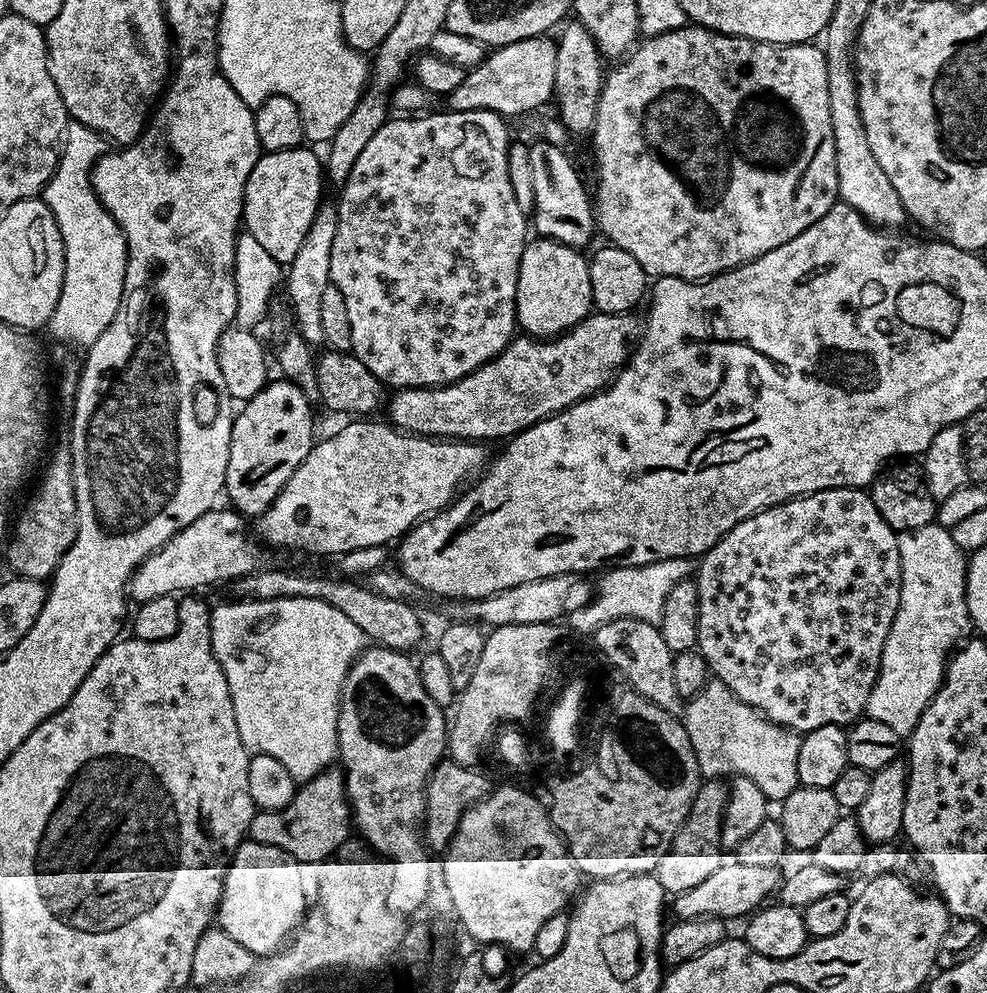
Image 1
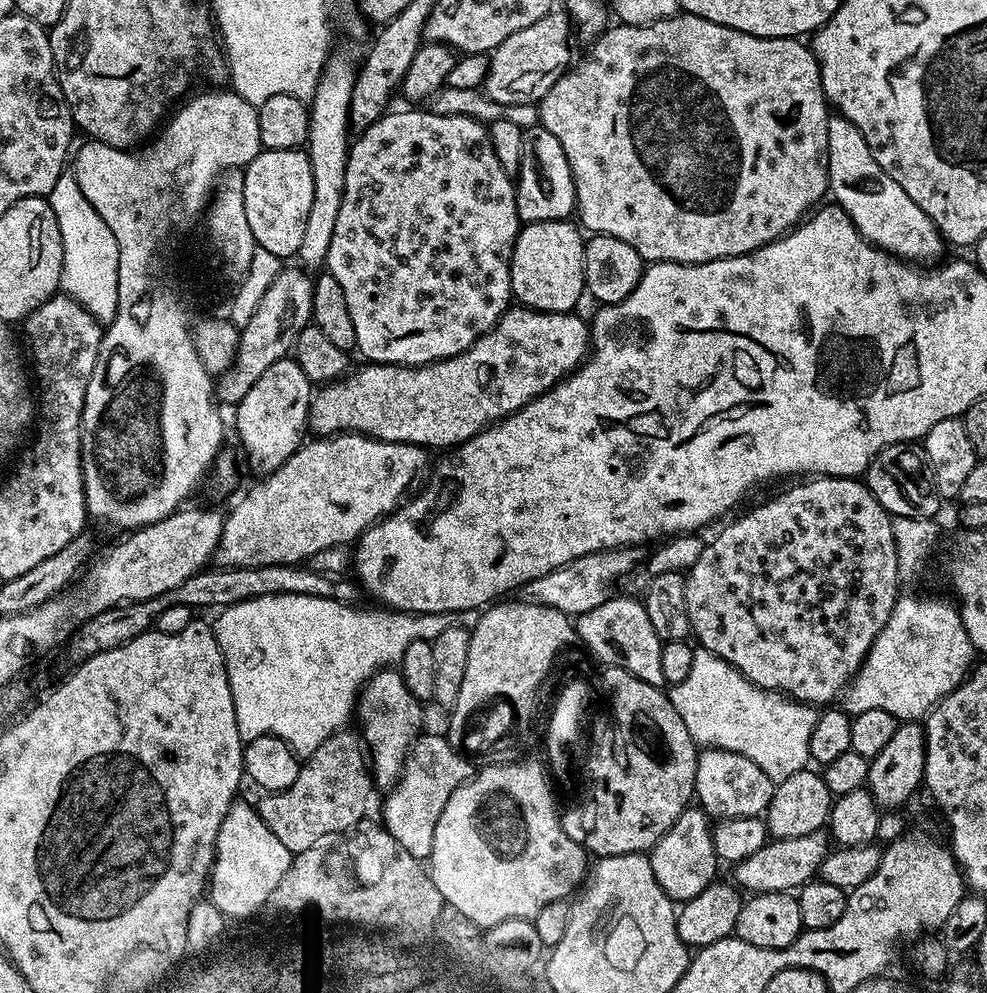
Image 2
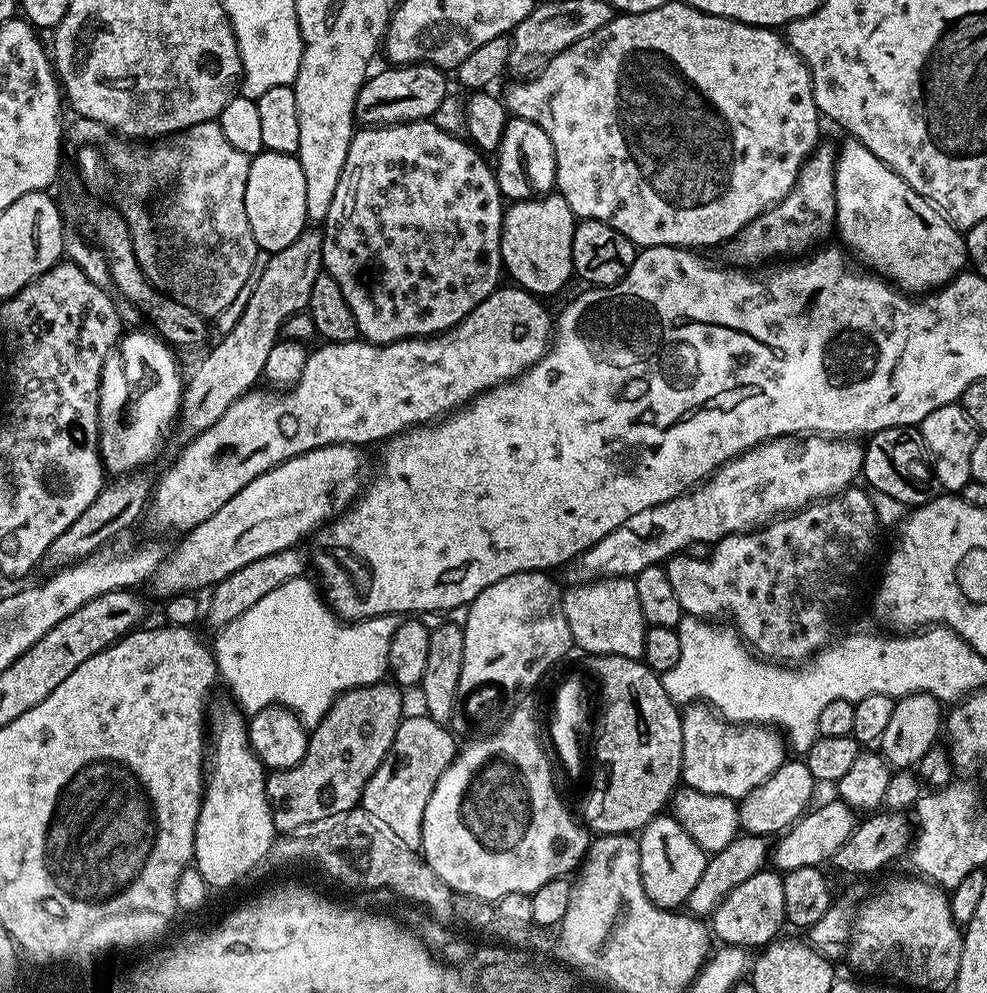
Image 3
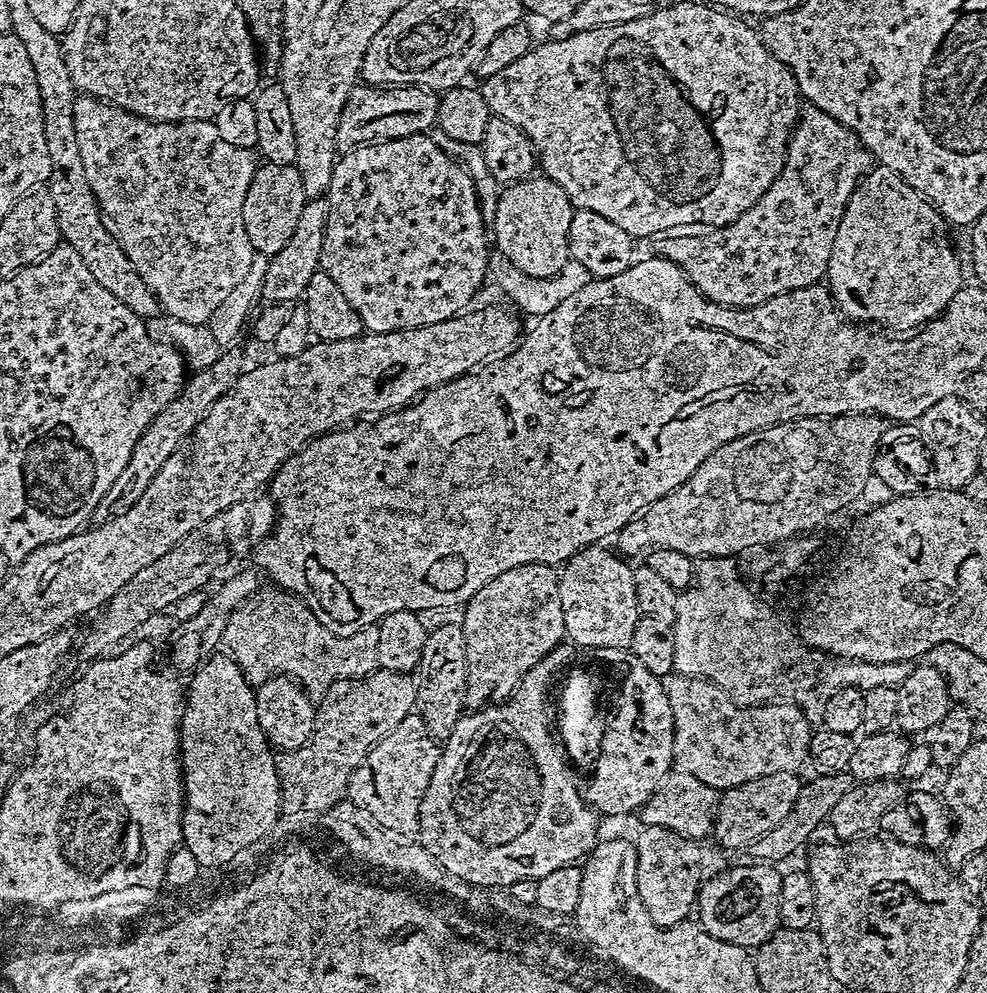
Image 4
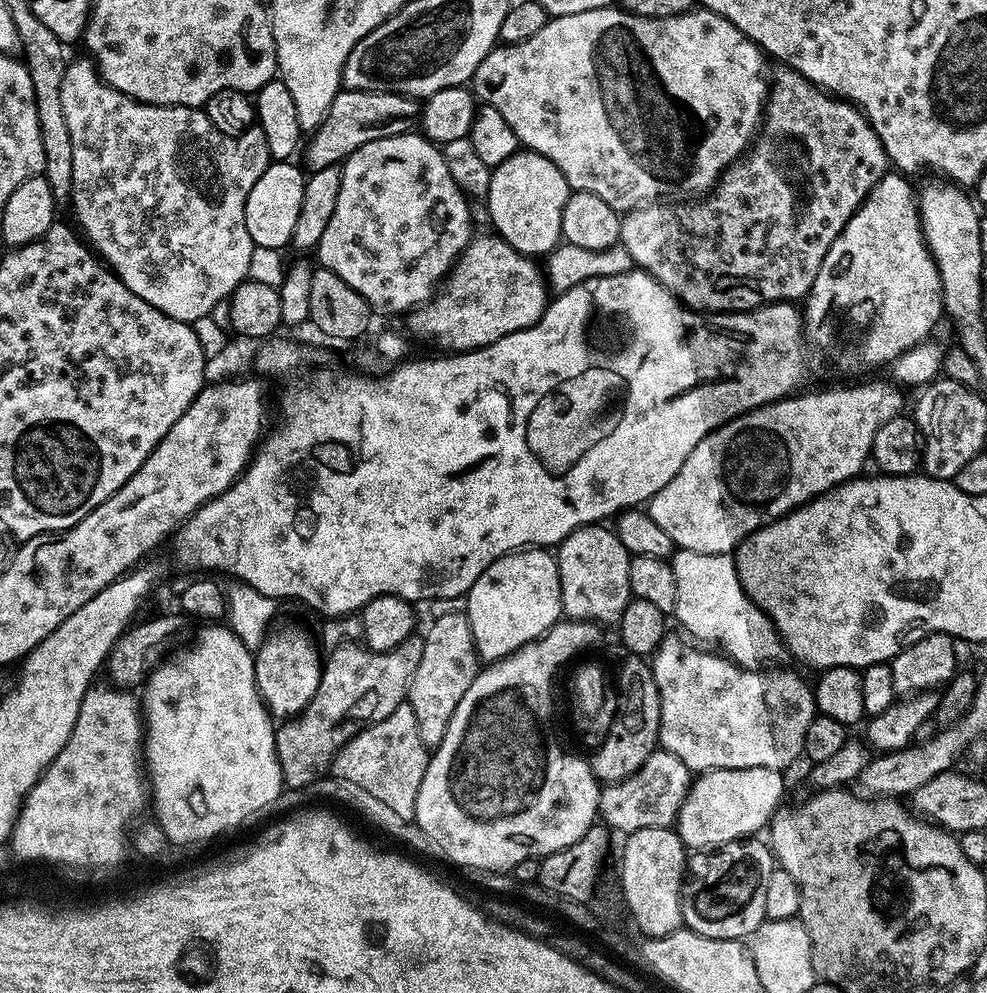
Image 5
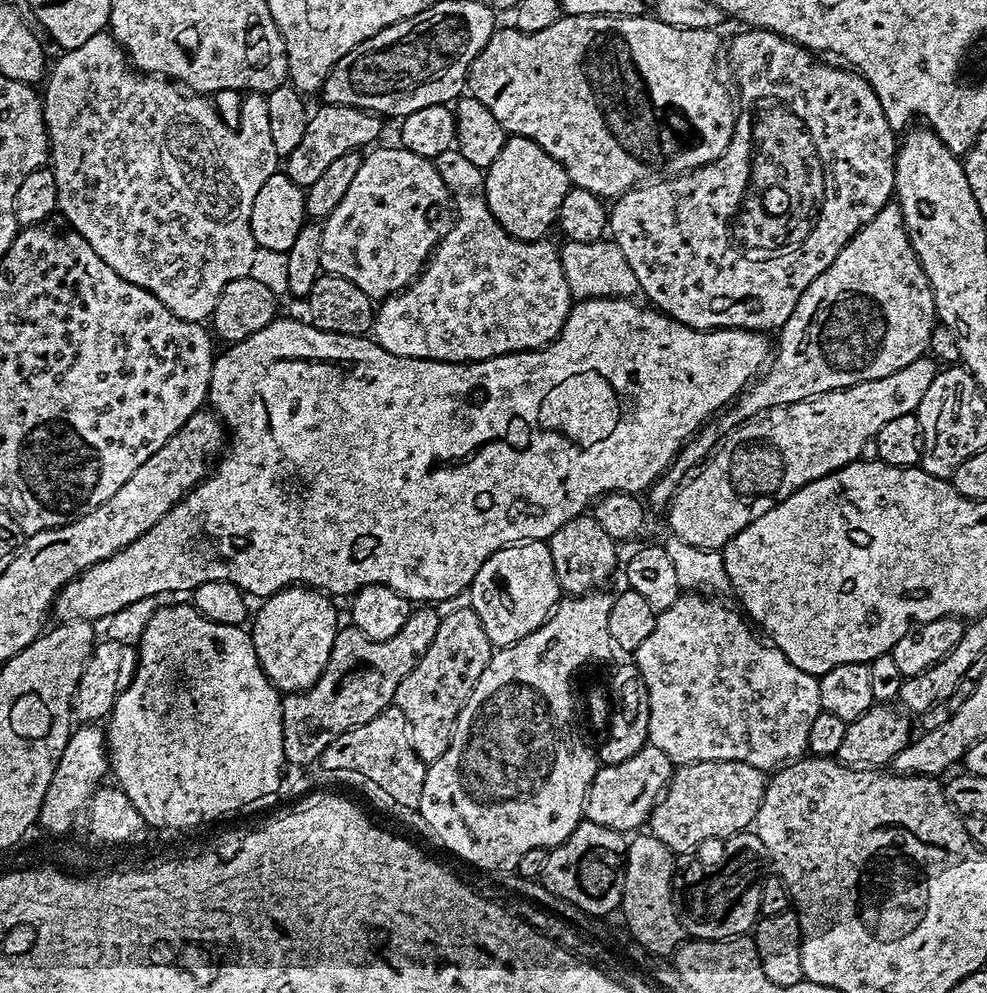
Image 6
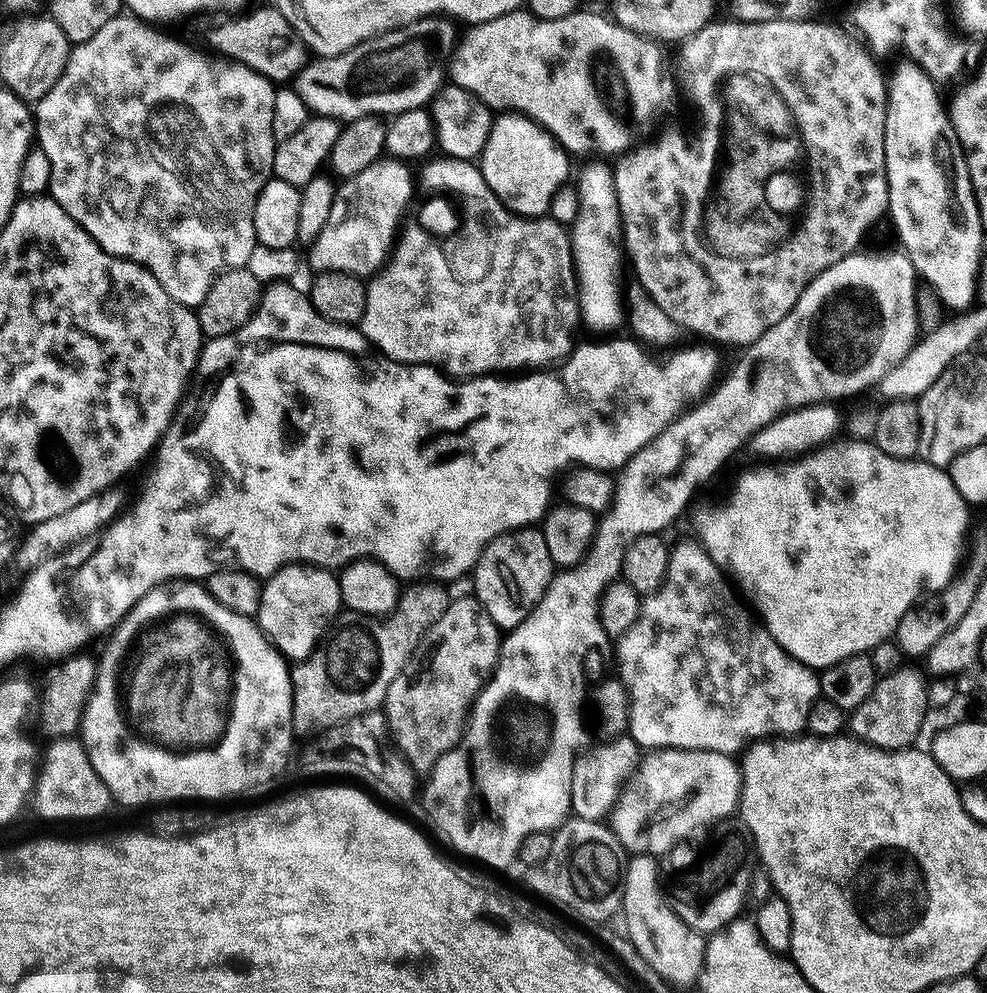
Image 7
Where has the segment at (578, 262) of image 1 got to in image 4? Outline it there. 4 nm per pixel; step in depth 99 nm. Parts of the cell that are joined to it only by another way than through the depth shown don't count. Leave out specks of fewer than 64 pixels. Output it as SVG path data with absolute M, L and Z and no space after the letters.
M543 174L517 180L501 192L504 193L496 200L496 217L490 220L495 247L526 274L546 277L558 273L570 258L568 235L574 211L572 199L564 193L562 186Z

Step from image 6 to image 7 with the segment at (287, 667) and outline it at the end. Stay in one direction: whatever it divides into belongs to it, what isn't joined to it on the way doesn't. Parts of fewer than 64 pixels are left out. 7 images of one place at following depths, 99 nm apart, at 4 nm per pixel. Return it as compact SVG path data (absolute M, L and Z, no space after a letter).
M288 564L263 581L260 589L260 609L256 611L254 619L285 661L299 662L307 659L317 644L325 639L339 612L342 612L340 582L329 569L316 568L313 564Z

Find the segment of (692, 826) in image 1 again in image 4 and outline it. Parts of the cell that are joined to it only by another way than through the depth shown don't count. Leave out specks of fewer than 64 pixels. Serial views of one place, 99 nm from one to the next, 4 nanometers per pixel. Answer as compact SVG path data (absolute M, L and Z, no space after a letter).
M641 827L640 837L635 837L636 845L636 885L646 908L646 914L659 928L669 928L674 924L683 924L693 915L696 893L702 883L700 876L700 847L694 840L688 840L682 834L674 834L669 828Z

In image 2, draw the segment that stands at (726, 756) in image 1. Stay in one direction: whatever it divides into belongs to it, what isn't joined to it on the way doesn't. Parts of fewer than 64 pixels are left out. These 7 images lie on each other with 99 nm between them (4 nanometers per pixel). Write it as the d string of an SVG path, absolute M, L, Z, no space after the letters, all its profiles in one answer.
M697 647L694 651L694 662L690 664L690 674L682 678L682 682L671 685L667 689L672 699L674 710L678 710L678 718L686 722L686 730L690 730L693 740L704 748L721 748L734 754L742 754L742 758L750 758L754 766L762 769L774 782L790 778L790 774L805 771L809 767L810 734L814 734L814 722L818 712L811 704L801 704L778 692L767 692L750 682L730 662L715 656L705 648Z

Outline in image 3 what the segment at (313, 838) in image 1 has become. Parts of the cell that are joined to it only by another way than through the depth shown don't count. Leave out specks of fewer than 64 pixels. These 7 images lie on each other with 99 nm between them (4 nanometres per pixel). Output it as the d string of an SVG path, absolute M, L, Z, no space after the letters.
M381 682L366 684L363 688L344 692L332 703L331 710L324 716L320 725L311 729L308 737L308 749L302 762L290 770L272 772L267 777L266 794L268 795L268 804L272 807L272 821L277 833L299 833L334 814L351 812L360 804L364 787L374 774L374 770L378 770L378 766L386 758L386 754L394 742L394 734L405 715L404 700L400 695L402 695L401 689L395 683Z

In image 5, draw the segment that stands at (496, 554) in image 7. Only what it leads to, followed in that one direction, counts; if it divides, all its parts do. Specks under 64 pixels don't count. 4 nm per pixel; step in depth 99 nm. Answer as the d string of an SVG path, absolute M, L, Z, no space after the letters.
M533 546L498 558L476 579L467 594L466 603L466 615L474 634L476 655L481 661L495 662L513 656L520 648L534 642L539 636L546 635L562 619L564 607L555 555L551 551Z

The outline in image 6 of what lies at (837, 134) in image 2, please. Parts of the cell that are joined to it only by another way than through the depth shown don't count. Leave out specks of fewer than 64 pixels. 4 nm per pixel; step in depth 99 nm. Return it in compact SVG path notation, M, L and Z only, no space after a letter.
M889 202L870 223L865 224L863 228L853 234L848 244L838 254L838 258L834 258L834 262L830 262L827 270L818 274L818 278L814 278L814 282L810 282L810 286L806 286L802 298L798 298L798 302L794 306L794 314L790 314L790 318L778 329L780 341L777 344L775 341L774 351L771 353L762 374L757 375L735 401L734 407L736 407L737 416L735 419L743 422L762 412L767 412L769 408L780 408L784 404L797 404L803 400L813 400L815 396L821 396L827 392L837 392L855 384L870 382L874 378L886 378L886 374L894 374L894 370L902 370L902 366L910 366L910 362L914 362L919 356L923 356L929 351L931 332L937 320L932 287L918 262L911 242L908 240L908 231L904 229L900 206L895 202Z

